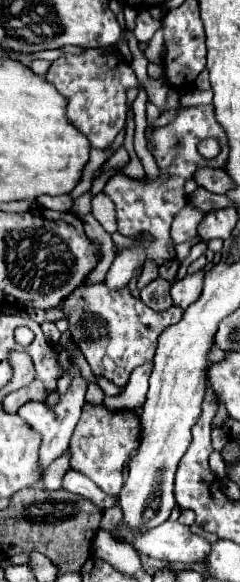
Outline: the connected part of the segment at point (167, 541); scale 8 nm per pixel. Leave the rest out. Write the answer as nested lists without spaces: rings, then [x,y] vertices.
[[[164,522],[146,534],[124,528],[124,534],[138,552],[164,560],[168,564],[204,564],[206,556],[210,554],[210,542],[206,542],[202,536],[192,534],[190,528],[182,526],[180,522]]]

